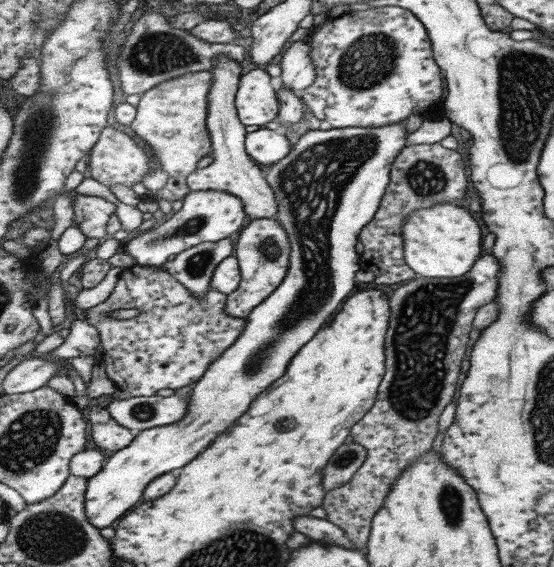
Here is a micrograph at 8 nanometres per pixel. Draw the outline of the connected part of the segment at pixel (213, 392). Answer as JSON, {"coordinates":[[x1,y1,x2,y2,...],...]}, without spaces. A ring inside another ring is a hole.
{"coordinates":[[399,124,382,128,333,128,311,130,305,133,293,147,293,152,281,162,265,168,267,181,277,195,279,214,277,220,283,224,291,239,291,262,283,284,275,290,247,318,245,332,239,341,229,348,196,383,190,398,188,415,175,424,149,428,137,433,127,448,111,454,103,471,88,479,86,492,86,514,97,528,109,528,117,520,133,510,143,499,147,485,159,476,179,472,187,464,203,454,213,440,227,430,235,420,243,416,259,394,267,391,271,384,281,379,295,359,321,328,334,319,351,292,357,286,357,272,362,269,362,257,357,254,357,242,363,229,378,214,387,189,395,158,407,147,407,130]]}

